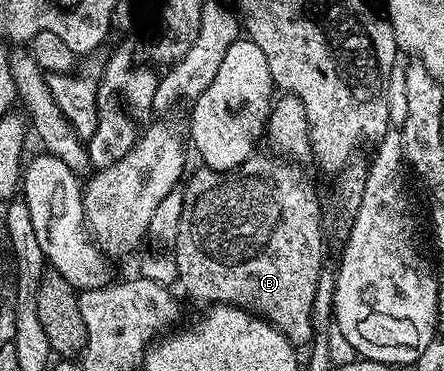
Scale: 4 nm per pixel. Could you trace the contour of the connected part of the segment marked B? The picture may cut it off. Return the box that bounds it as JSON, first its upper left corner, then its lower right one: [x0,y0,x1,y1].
[173,154,324,346]

